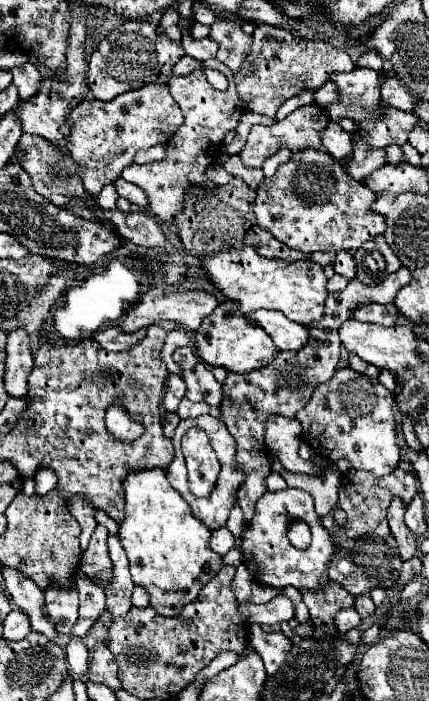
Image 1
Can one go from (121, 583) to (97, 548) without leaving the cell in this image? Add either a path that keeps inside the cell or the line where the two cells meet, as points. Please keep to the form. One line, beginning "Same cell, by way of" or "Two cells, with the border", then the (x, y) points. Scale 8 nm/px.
Two cells, with the border (89, 577), (98, 578), (104, 584), (111, 584), (113, 562), (110, 558), (107, 543), (109, 535)

